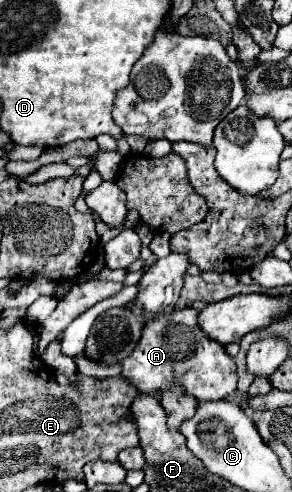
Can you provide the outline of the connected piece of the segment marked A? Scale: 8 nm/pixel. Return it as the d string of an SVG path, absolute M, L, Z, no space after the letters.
M185 306L173 308L171 312L159 312L147 318L141 326L141 336L133 352L119 362L121 376L141 394L163 394L165 390L169 390L171 384L179 384L185 394L197 398L199 402L209 402L221 400L229 396L229 392L235 392L235 362L227 356L225 348L219 342L209 340L205 336L205 332L197 324L197 316L199 310Z

